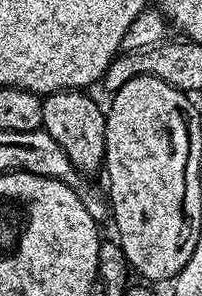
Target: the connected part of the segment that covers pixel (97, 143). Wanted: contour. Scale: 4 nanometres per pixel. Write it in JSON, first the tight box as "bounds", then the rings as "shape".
{"bounds":[42,90,106,176],"shape":[[[56,90],[53,94],[43,95],[42,129],[50,136],[54,136],[54,140],[58,140],[62,152],[70,156],[70,160],[81,174],[92,176],[92,173],[96,169],[99,171],[104,164],[106,110],[88,94],[91,93],[84,90]]]}

